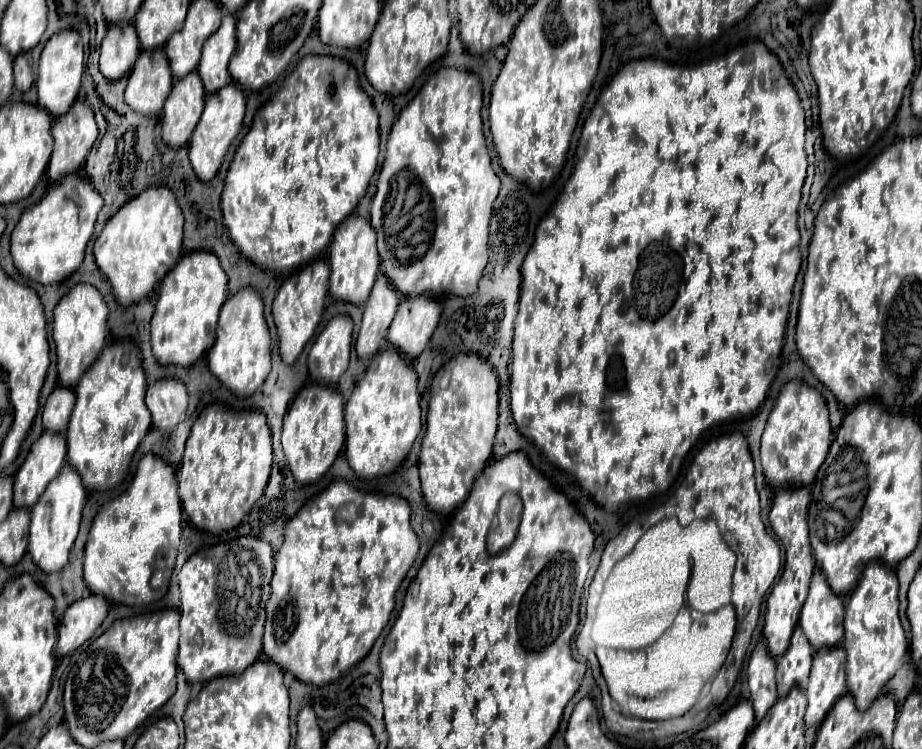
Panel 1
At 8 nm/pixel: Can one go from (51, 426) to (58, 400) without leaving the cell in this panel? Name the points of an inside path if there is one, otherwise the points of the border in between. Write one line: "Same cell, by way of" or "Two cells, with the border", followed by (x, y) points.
Same cell, by way of (50, 410)

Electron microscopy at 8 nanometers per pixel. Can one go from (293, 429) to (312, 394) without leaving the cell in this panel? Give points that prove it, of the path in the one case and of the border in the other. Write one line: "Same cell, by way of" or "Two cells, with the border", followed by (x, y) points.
Same cell, by way of (293, 423)

